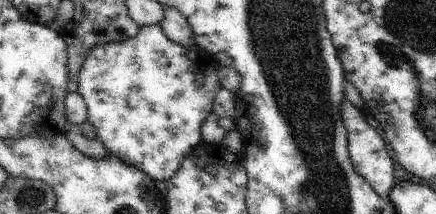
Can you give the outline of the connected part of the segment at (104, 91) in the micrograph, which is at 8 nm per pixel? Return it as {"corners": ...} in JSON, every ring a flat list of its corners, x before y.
{"corners":[[159,23,157,25,149,25,149,27,141,27,137,31,135,37,129,37,125,41,109,41,109,43,99,43,95,45,87,59,84,60,83,67,80,69,78,77,77,92,85,99,85,103,88,109,88,121,93,125,96,131,96,139,99,139,103,143,105,149,111,155,117,155,121,161,125,161,127,165,133,165,133,167,139,167,143,173,147,173,146,180,149,182,165,181,169,179,175,172,181,167,181,161,185,159,187,153,193,151,195,145,203,142,202,139,202,125,211,113,213,113,213,102,219,89,221,89,221,81,217,77,219,73,220,65,215,57,215,54,204,52,198,47,185,47,185,45,177,45,175,41,171,41,165,33]]}

